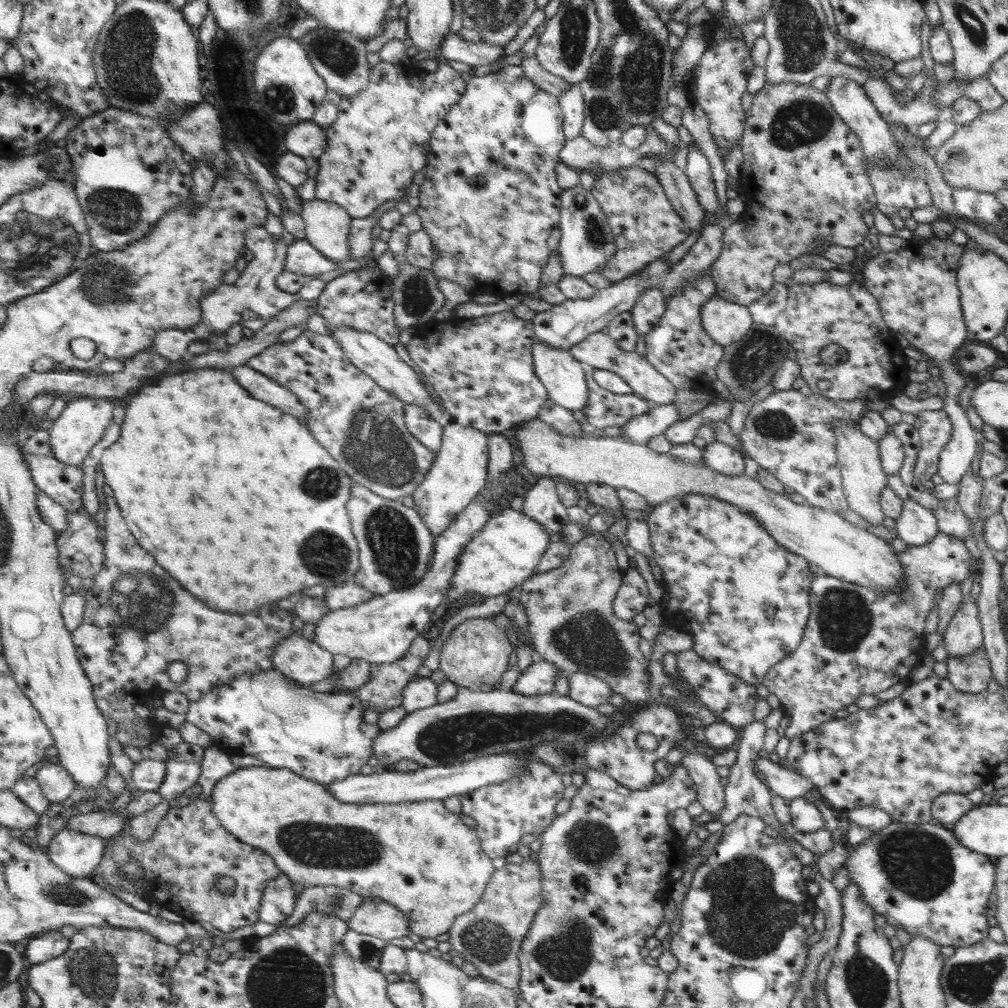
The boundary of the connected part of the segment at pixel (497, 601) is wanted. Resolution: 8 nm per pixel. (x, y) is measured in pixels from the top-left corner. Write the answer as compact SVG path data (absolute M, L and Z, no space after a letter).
M489 596L483 600L483 604L479 606L463 606L461 610L455 610L447 622L443 622L443 628L441 628L441 634L439 638L433 642L431 646L431 652L427 656L427 660L423 662L423 668L427 668L429 672L437 672L441 668L441 654L443 654L443 648L451 636L451 632L463 622L463 620L473 620L473 618L493 618L495 614L501 614L505 610L505 604L507 604L509 598L505 596Z

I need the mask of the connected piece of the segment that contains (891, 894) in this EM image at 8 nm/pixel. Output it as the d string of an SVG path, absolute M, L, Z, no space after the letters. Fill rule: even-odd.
M891 822L863 846L847 848L847 874L861 888L865 902L891 926L901 926L907 934L929 936L939 946L973 946L987 938L987 900L995 890L995 866L987 856L961 846L947 826Z

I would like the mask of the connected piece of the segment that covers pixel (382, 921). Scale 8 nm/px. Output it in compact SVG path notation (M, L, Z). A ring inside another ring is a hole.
M383 900L363 904L349 920L349 926L357 932L379 936L387 942L391 938L405 938L413 932L409 916L395 904L387 904Z

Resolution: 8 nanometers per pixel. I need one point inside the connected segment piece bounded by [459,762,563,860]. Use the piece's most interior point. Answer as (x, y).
(504, 813)

